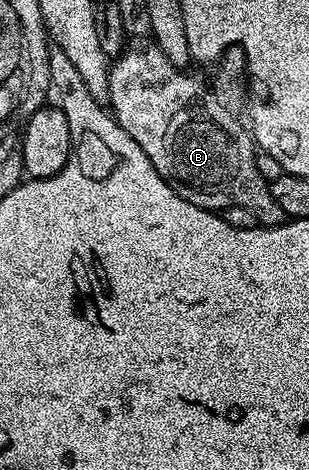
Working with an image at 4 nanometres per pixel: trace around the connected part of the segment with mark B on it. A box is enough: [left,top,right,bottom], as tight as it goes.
[108,47,286,225]

